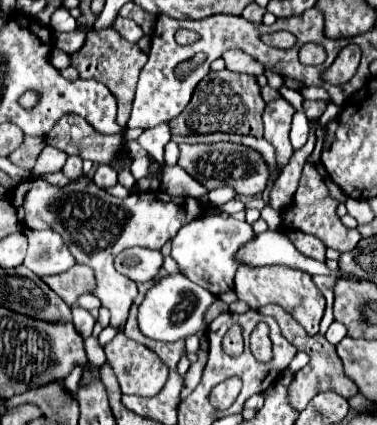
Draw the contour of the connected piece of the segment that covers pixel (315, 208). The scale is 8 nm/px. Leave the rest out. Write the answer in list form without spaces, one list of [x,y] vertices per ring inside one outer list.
[[[305,165],[303,167],[303,175],[301,175],[301,181],[299,181],[299,189],[295,191],[293,195],[293,201],[283,209],[281,213],[281,219],[283,219],[283,231],[289,231],[289,229],[297,229],[301,233],[309,233],[309,235],[315,235],[317,239],[321,239],[327,247],[333,247],[337,249],[339,253],[345,253],[345,251],[351,251],[361,235],[357,233],[357,229],[347,229],[341,221],[339,221],[339,215],[337,215],[337,205],[339,201],[331,197],[323,177],[317,173],[315,165]]]

